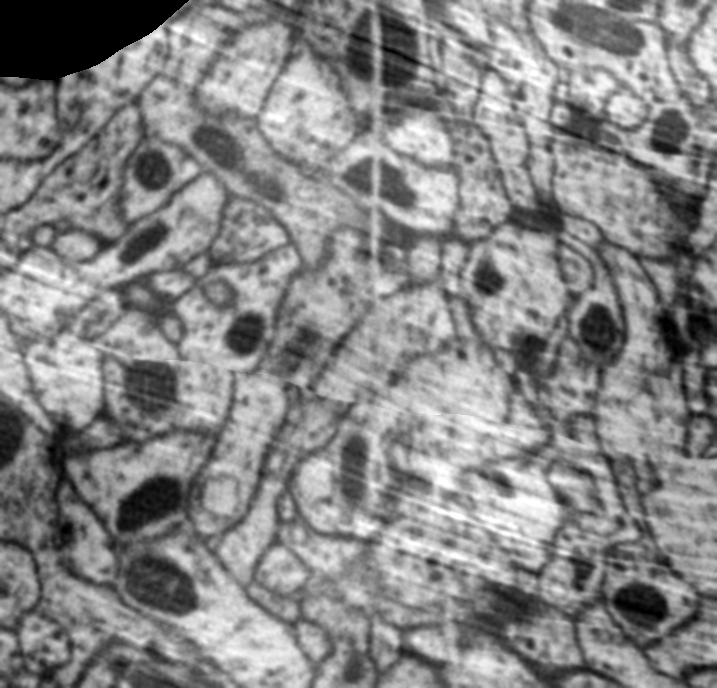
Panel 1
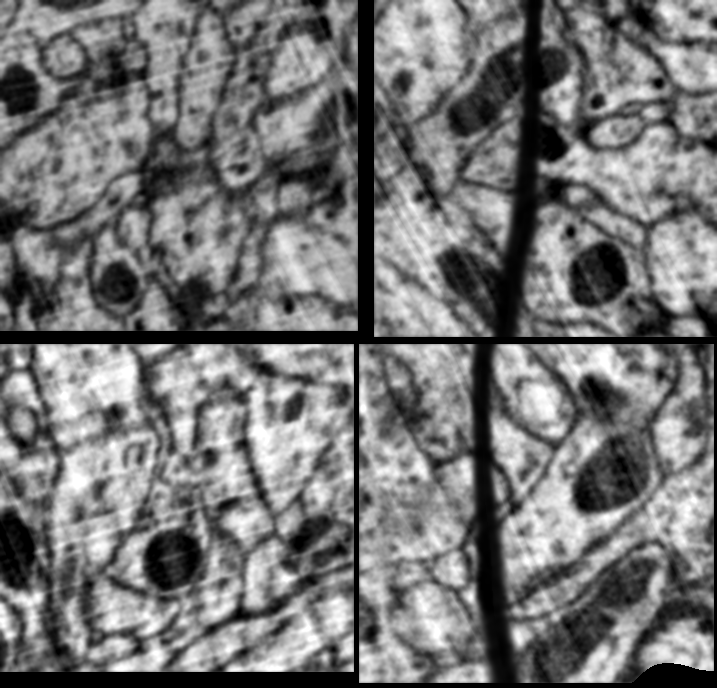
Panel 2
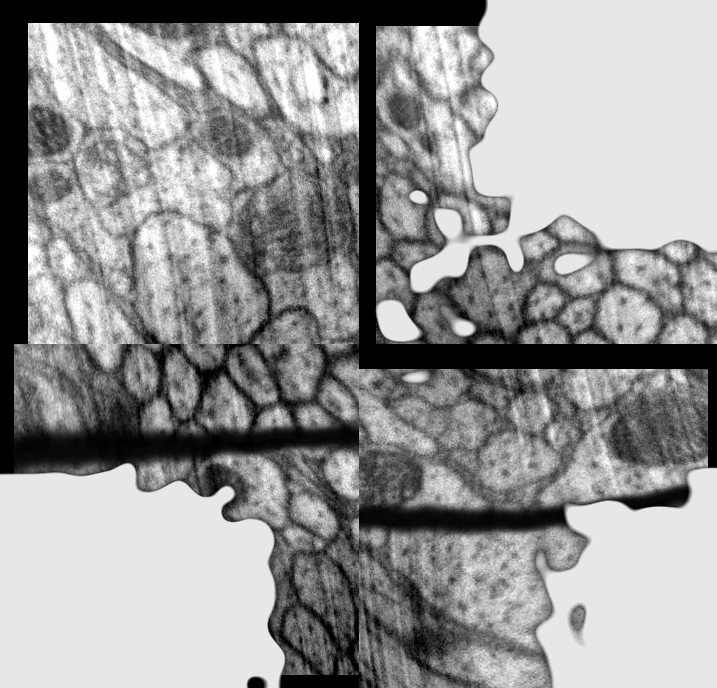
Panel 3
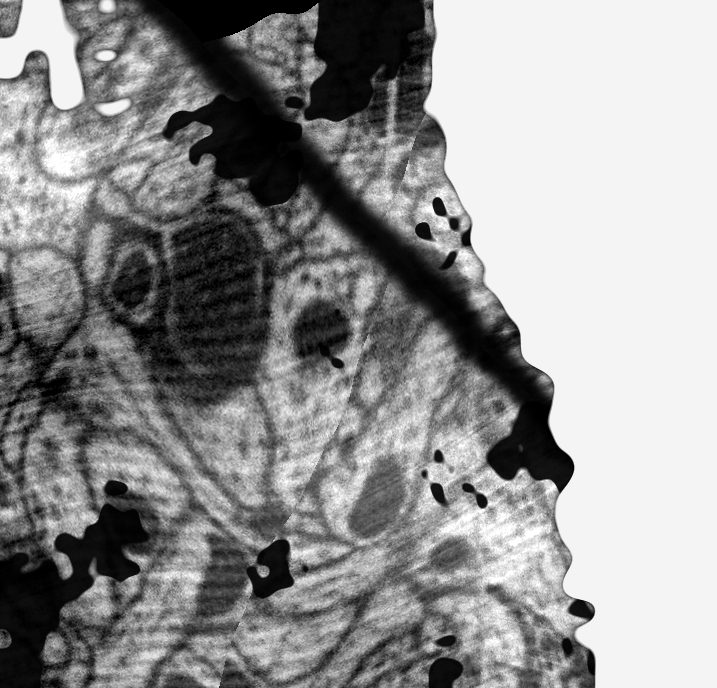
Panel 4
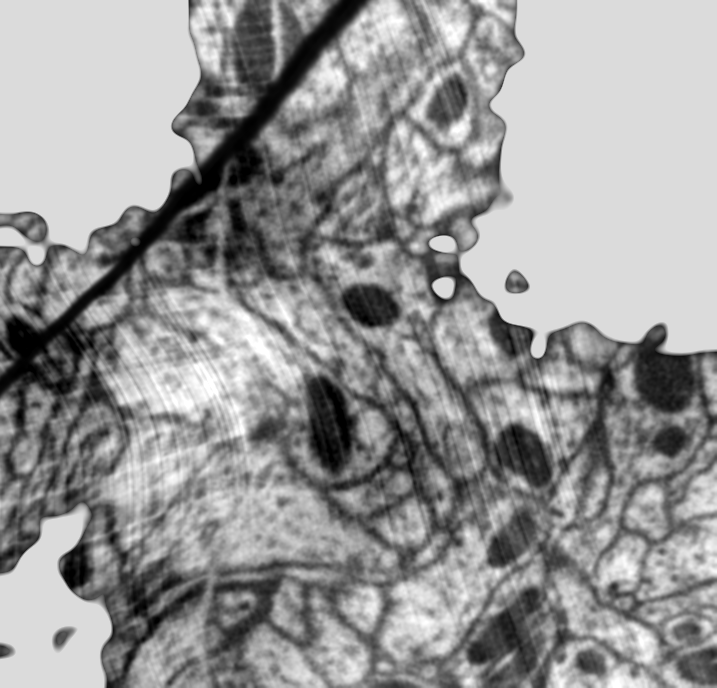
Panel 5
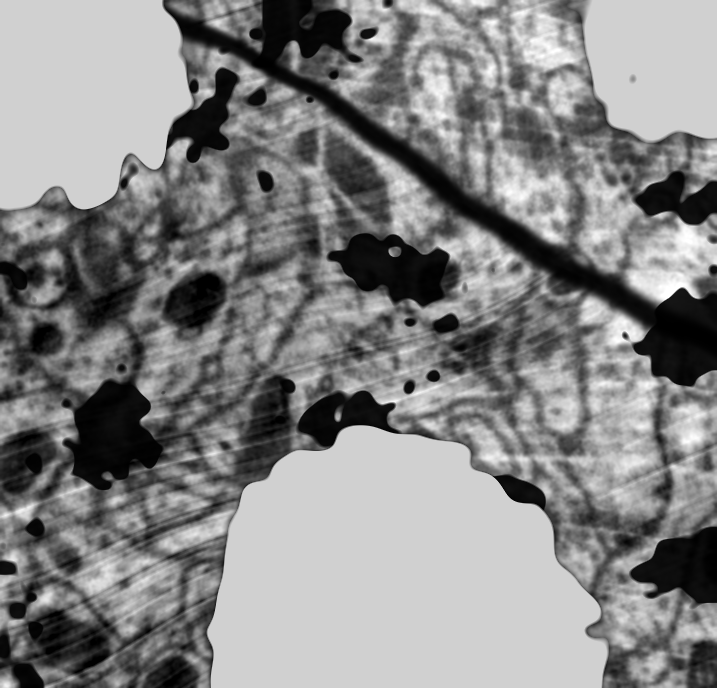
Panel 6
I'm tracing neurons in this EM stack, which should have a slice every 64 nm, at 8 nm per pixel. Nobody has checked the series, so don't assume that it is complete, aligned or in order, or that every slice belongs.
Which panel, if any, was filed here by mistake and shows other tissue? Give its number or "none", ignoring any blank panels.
3

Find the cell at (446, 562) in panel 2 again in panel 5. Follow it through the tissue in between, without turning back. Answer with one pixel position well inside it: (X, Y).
(286, 611)

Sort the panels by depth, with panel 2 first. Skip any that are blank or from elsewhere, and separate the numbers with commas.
2, 1, 5, 6, 4

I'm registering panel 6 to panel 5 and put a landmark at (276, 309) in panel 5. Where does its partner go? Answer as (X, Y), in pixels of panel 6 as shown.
(287, 294)

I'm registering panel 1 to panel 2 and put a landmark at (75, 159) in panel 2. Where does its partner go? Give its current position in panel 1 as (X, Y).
(625, 200)

